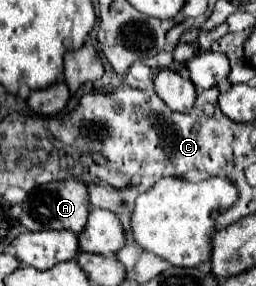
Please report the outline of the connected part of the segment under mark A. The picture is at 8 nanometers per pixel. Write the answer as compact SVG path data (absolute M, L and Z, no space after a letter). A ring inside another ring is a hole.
M63 180L63 182L49 182L43 184L27 194L21 204L19 222L27 230L71 230L75 234L83 232L89 216L89 202L87 202L87 188L79 180Z

